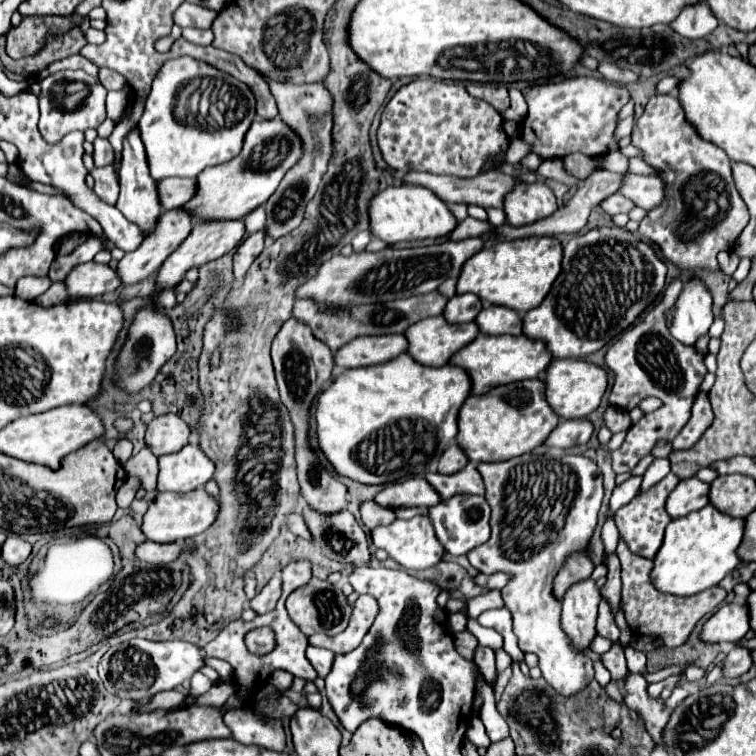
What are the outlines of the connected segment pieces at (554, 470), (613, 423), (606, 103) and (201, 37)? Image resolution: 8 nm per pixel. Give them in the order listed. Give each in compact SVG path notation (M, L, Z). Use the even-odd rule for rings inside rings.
M526 453L510 461L478 463L486 483L486 499L492 507L490 539L468 553L468 561L480 573L508 573L510 581L500 589L506 609L512 613L518 647L536 653L542 677L562 695L570 697L594 679L592 661L570 647L560 627L560 599L554 597L552 581L574 553L588 549L598 523L604 497L602 473L584 455L552 457Z
M608 407L604 413L604 425L612 433L618 433L618 431L626 431L632 425L632 421L628 417L628 411L618 409L618 407Z
M570 77L558 83L535 83L522 89L528 103L528 115L522 124L521 135L528 141L530 151L542 159L564 157L568 153L586 153L600 157L618 151L614 131L620 109L630 101L626 87L598 77Z
M188 27L188 29L182 31L182 37L184 37L186 41L196 43L196 45L210 45L210 43L212 43L212 31L202 31L202 29L192 29L192 27Z

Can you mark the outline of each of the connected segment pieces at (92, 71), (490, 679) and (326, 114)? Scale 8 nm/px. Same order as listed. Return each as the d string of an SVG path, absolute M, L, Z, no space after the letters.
M70 55L70 57L62 59L62 61L56 61L56 63L48 65L44 71L40 71L36 81L44 79L48 73L56 73L56 71L62 71L62 69L84 69L88 75L94 75L94 77L98 75L98 67L90 59L86 59L82 55Z
M478 647L474 655L474 663L480 667L486 683L493 683L496 679L496 665L494 665L494 651L490 647Z
M266 79L270 85L270 91L278 103L278 113L280 119L290 125L302 139L304 143L304 157L300 159L298 165L294 165L286 177L282 179L278 191L268 199L266 203L266 237L270 239L280 239L294 231L302 219L304 219L304 209L306 203L314 197L322 175L326 173L328 159L332 155L332 97L328 89L322 83L312 83L312 85L294 85L294 83L280 83L274 79Z

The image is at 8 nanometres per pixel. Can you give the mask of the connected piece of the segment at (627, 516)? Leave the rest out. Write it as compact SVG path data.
M668 473L660 483L656 483L654 487L650 487L644 493L638 493L628 505L624 505L624 507L620 507L616 511L614 519L616 519L616 527L618 527L620 539L630 547L632 553L636 553L640 557L654 559L654 555L658 553L658 547L662 547L664 529L672 521L670 515L666 515L666 499L674 491L674 487L678 485L678 481L680 481L678 477L674 477L672 473Z

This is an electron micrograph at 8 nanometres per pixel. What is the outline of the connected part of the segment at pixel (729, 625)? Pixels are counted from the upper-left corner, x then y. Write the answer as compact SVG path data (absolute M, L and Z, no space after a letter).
M726 603L722 605L706 623L702 631L702 639L708 643L722 641L738 641L750 631L750 615L746 611L746 603Z

